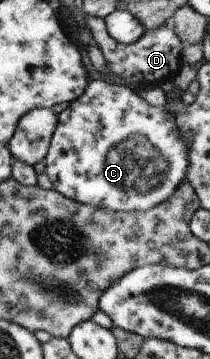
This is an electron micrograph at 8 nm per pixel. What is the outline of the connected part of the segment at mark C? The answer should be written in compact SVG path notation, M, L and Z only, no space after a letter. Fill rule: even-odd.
M98 77L89 81L85 88L84 94L72 101L68 107L57 114L57 125L54 129L48 154L43 158L45 163L45 173L52 182L52 189L57 190L66 198L75 200L83 205L90 205L97 208L108 209L119 213L140 212L153 209L159 203L168 201L177 188L187 180L187 172L189 169L189 142L179 129L175 121L175 114L166 106L152 106L146 102L134 89L125 87L124 85L108 84Z

